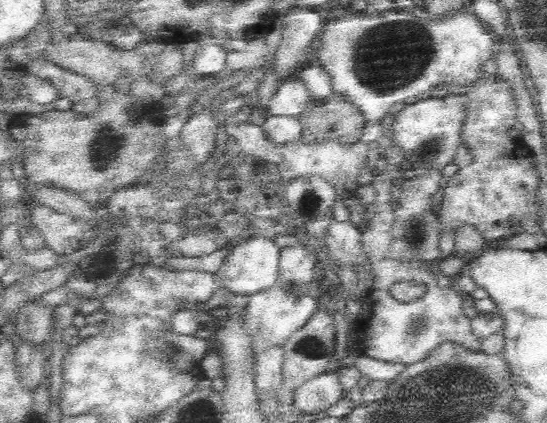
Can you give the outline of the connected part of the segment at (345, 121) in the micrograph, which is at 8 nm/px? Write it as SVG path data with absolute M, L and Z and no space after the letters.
M330 94L326 100L310 100L298 120L302 122L302 142L310 146L324 142L356 144L366 126L362 112L340 94Z

